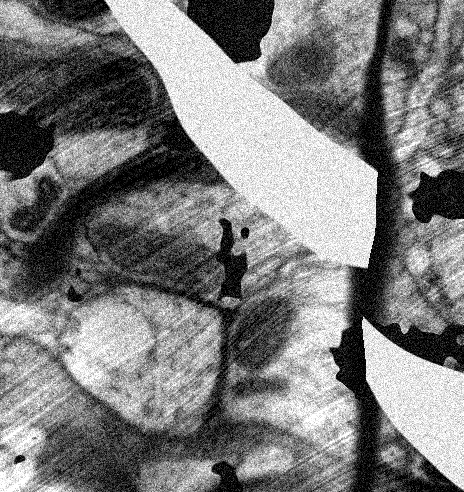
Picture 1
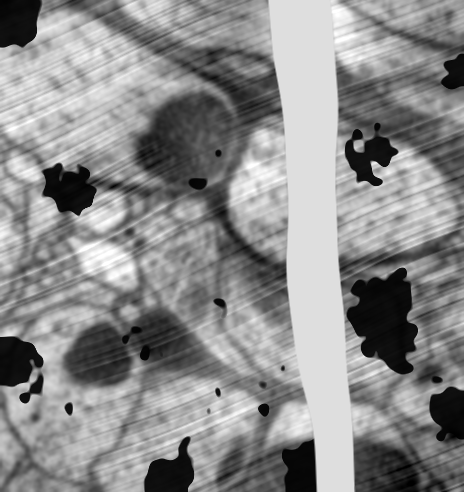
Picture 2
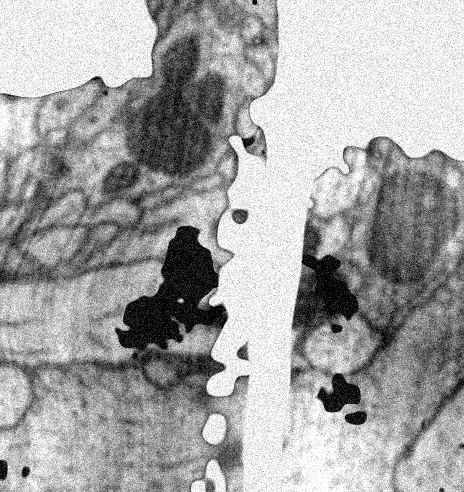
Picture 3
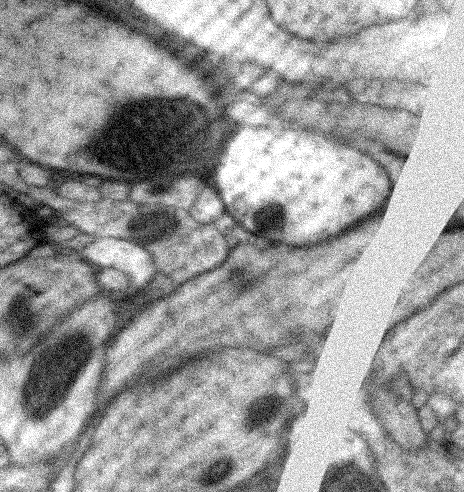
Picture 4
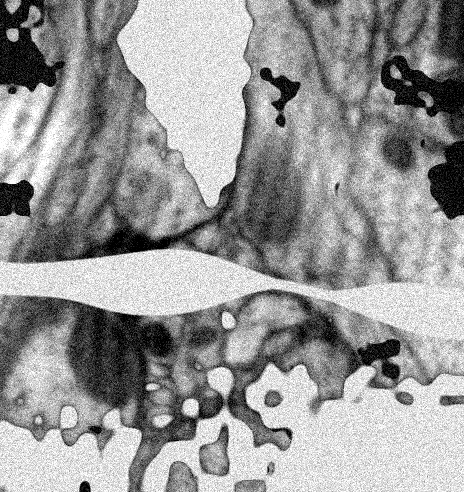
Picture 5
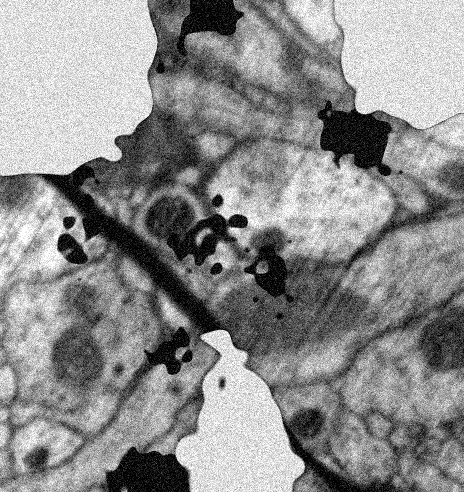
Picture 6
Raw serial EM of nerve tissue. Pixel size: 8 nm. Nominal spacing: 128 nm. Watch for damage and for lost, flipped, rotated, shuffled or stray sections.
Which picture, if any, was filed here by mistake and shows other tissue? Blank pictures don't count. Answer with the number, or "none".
3

